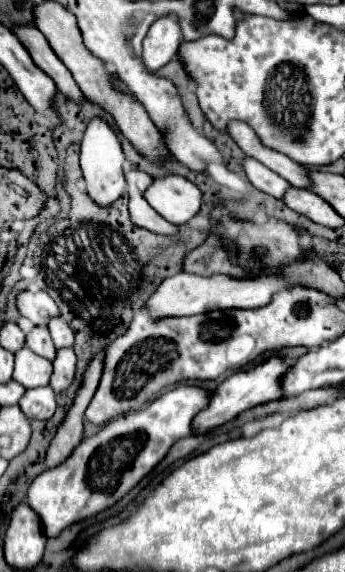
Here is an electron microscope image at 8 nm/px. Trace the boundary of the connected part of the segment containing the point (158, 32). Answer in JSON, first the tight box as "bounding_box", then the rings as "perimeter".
{"bounding_box":[143,16,181,72],"perimeter":[[[163,16],[151,24],[143,40],[143,66],[149,72],[157,72],[161,66],[173,60],[181,44],[181,28],[177,28],[175,16]]]}

